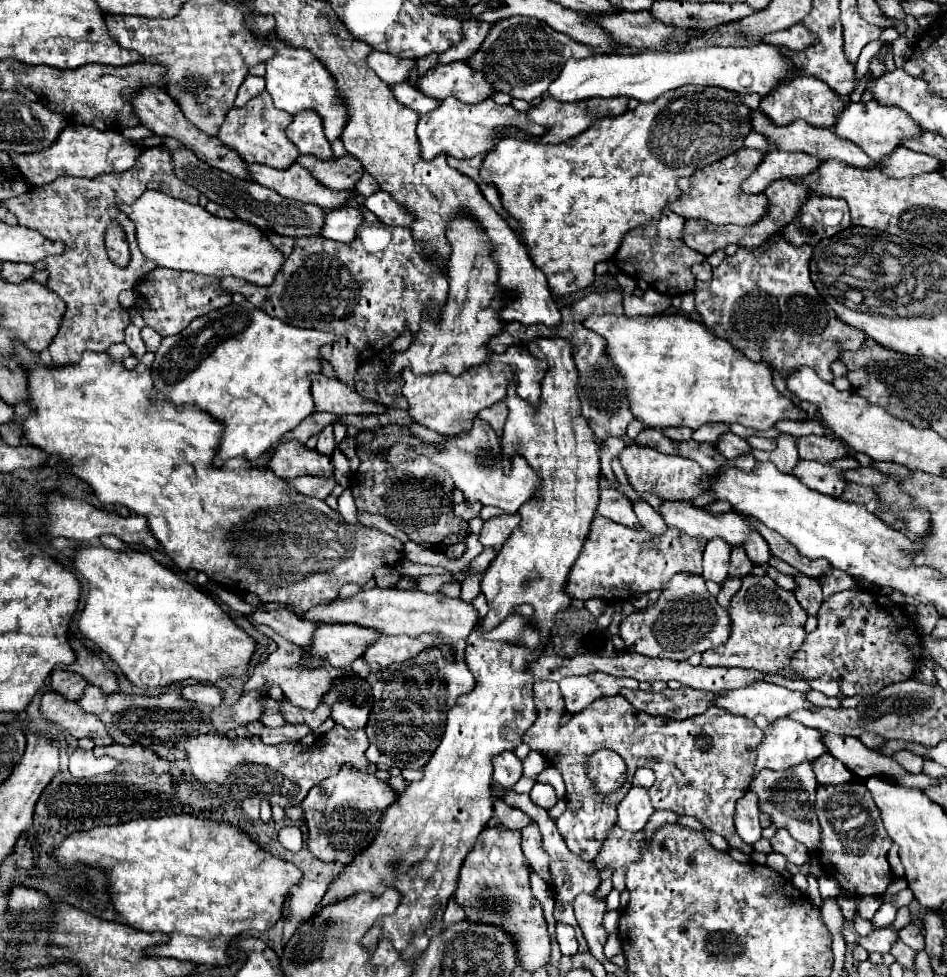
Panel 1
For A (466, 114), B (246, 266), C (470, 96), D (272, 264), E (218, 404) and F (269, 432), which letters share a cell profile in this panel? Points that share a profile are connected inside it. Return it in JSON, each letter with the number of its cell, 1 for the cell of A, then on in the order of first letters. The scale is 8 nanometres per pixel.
{"A":1,"B":2,"C":3,"D":2,"E":4,"F":4}

